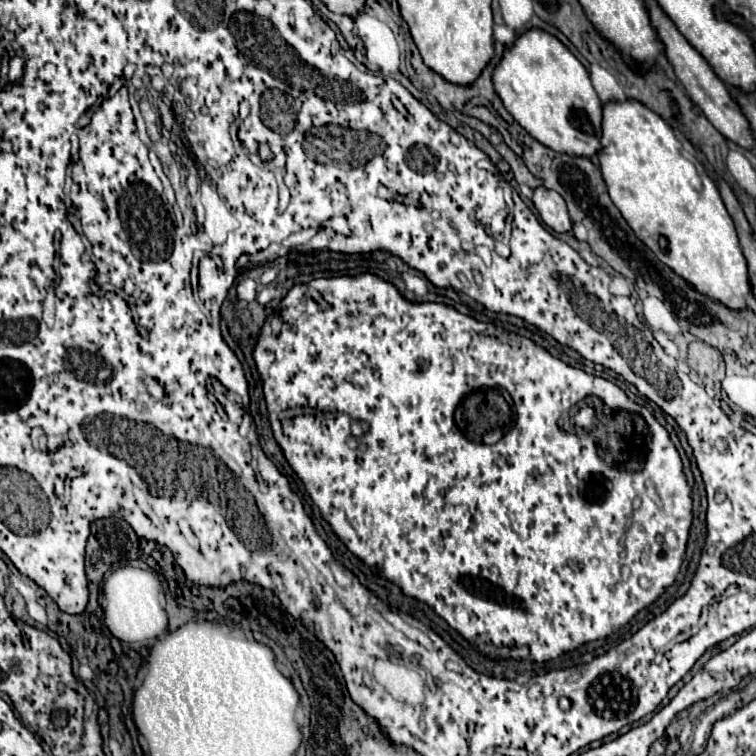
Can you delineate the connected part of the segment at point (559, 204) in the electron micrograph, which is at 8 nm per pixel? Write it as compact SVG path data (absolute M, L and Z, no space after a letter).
M536 187L532 191L532 203L536 207L536 211L540 213L542 221L552 227L556 233L566 233L572 229L572 221L566 209L564 199L546 187Z

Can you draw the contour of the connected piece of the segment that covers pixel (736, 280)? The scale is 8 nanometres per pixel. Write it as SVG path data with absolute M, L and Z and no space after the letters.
M610 101L602 105L602 147L598 151L600 171L610 199L620 209L636 237L674 273L684 277L700 293L730 309L746 309L744 297L752 293L748 267L742 255L734 223L722 203L718 187L704 165L678 141L672 127L640 101Z

